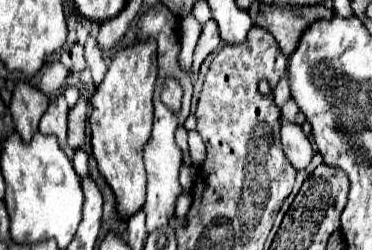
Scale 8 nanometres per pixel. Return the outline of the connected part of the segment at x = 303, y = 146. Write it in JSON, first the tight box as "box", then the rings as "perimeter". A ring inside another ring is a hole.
{"box":[282,122,314,170],"perimeter":[[[294,122],[282,124],[282,150],[296,170],[306,168],[314,156],[308,136]]]}

